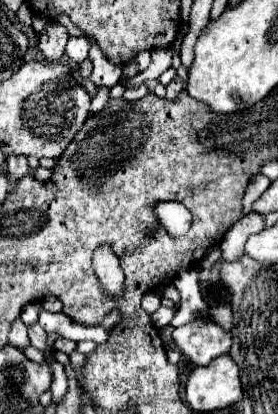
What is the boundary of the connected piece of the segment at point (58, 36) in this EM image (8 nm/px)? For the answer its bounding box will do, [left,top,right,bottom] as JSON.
[40,23,68,61]

